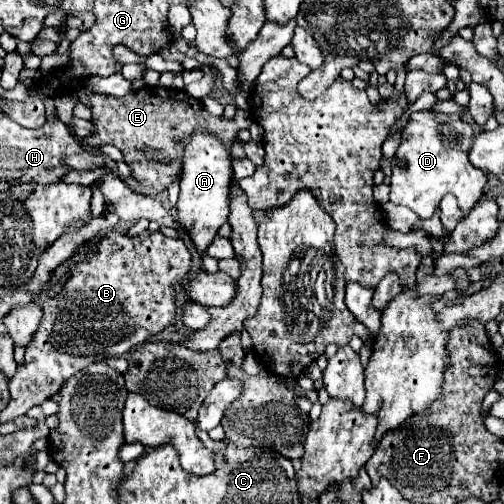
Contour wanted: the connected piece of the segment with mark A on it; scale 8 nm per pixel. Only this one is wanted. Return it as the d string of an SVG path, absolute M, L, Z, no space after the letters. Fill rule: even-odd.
M195 133L191 143L185 147L183 157L183 177L181 177L181 193L177 201L175 219L189 233L199 253L211 245L219 227L227 223L229 215L229 185L231 185L233 169L231 157L225 153L225 147L213 133Z

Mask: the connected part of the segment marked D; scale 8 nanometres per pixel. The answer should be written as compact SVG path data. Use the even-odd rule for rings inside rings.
M435 111L411 113L409 123L403 131L403 141L391 159L391 195L389 201L395 205L407 205L421 219L427 219L439 207L443 195L453 193L459 209L465 215L483 197L487 177L481 169L475 169L467 153L473 143L473 127L463 123L459 115L443 115Z

